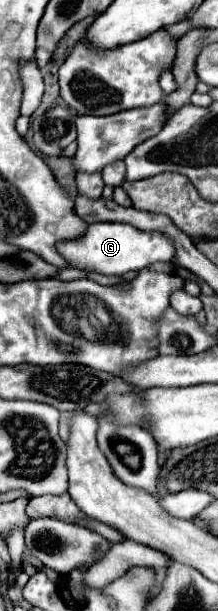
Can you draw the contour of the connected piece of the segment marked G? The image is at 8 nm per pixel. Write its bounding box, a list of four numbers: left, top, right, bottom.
[57,222,175,276]

